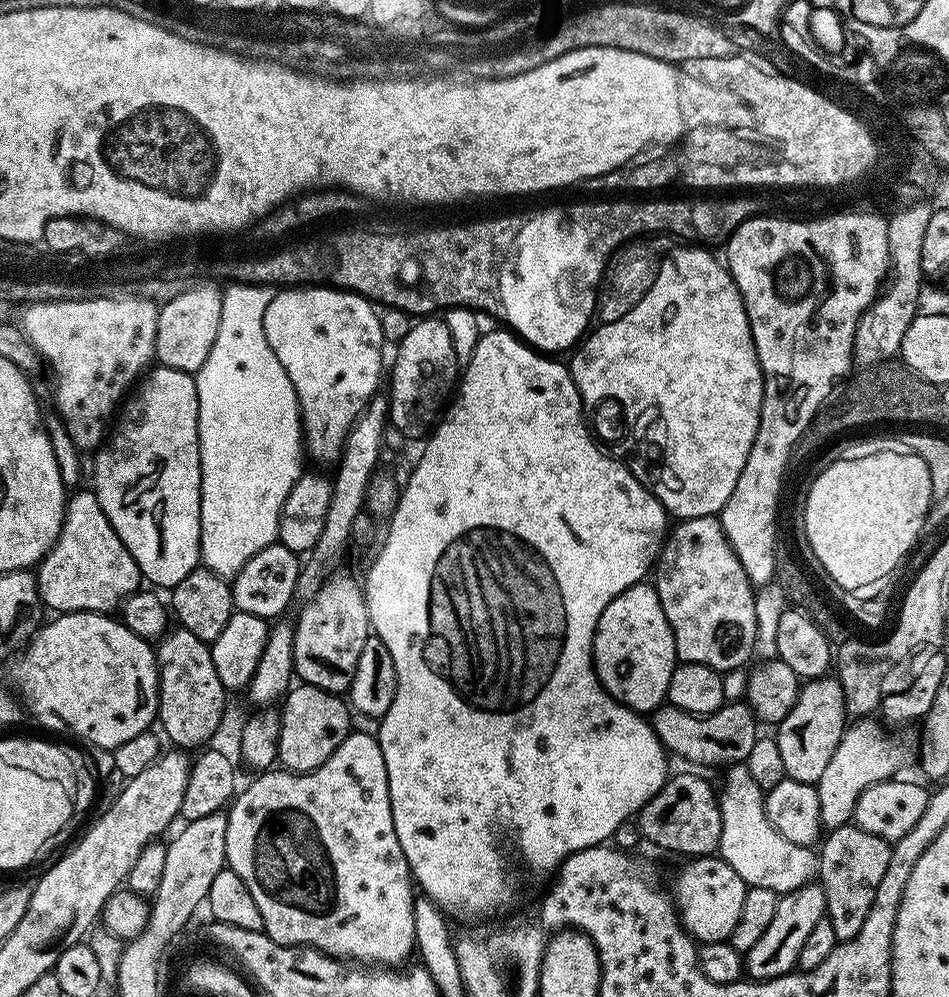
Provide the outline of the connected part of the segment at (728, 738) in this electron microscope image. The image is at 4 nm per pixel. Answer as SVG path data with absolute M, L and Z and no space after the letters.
M744 702L725 703L724 707L708 716L695 716L686 710L661 706L651 713L650 723L656 737L673 757L681 756L692 764L731 766L747 761L747 756L756 748L758 721L752 709Z

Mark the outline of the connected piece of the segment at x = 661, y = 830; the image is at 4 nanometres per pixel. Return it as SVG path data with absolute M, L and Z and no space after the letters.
M680 772L673 775L646 802L646 806L641 808L638 813L640 820L640 832L652 844L657 844L660 848L665 848L668 852L677 852L683 858L695 858L698 856L713 855L720 847L720 831L722 830L722 818L720 817L720 801L718 799L717 789L711 788L700 776L695 776L692 772Z

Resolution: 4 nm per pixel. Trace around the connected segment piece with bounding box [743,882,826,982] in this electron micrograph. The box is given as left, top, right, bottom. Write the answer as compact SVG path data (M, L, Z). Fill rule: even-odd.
M819 883L804 884L798 890L790 890L783 893L776 901L776 913L770 926L766 928L762 938L758 938L758 942L754 942L754 946L750 946L748 952L743 953L744 970L749 981L757 980L773 980L779 976L785 976L786 973L793 971L798 962L798 954L802 954L802 945L806 943L806 938L812 931L814 926L818 926L820 920L826 916L826 894Z

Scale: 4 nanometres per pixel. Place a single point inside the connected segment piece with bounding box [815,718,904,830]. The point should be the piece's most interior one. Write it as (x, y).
(866, 755)

